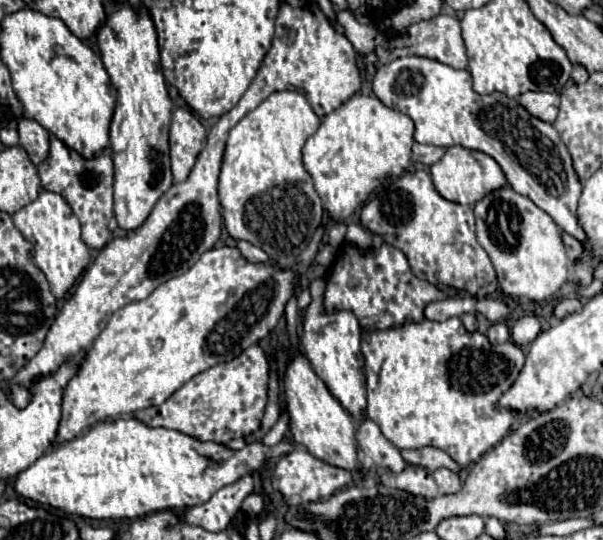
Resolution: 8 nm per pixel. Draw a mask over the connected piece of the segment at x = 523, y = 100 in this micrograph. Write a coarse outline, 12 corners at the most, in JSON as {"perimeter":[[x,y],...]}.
{"perimeter":[[524,92],[518,100],[532,116],[554,122],[556,92]]}

